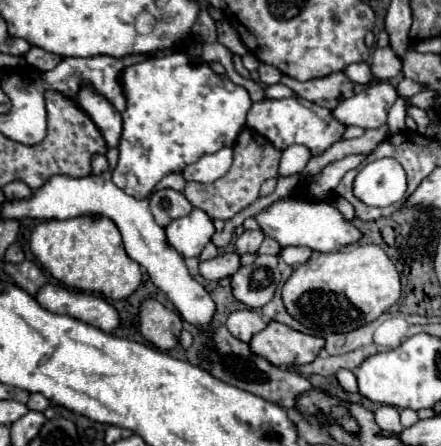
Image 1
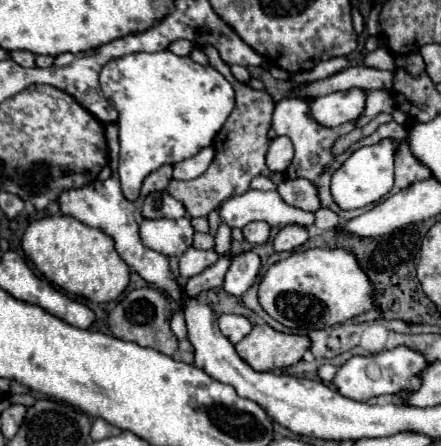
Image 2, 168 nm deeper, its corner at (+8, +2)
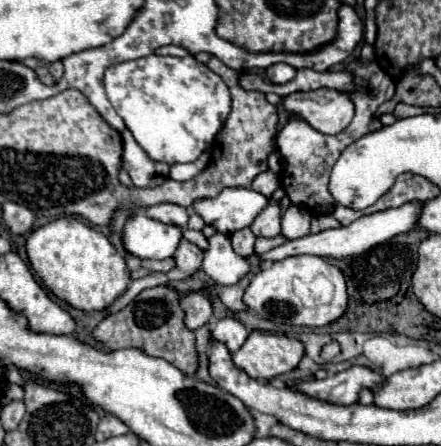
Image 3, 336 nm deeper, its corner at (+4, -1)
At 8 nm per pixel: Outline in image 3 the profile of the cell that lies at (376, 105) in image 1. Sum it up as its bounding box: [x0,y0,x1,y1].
[284,89,354,135]

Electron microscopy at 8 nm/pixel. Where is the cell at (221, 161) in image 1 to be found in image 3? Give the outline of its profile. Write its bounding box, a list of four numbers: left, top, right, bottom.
[170,153,210,181]

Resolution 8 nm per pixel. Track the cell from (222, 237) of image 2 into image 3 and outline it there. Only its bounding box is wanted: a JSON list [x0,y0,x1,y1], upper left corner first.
[202,233,248,285]

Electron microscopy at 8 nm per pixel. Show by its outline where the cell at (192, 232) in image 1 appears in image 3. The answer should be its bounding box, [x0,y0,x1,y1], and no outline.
[122,213,182,259]

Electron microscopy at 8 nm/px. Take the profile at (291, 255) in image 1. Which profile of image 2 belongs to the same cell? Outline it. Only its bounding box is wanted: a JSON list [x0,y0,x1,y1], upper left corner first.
[274,226,308,252]

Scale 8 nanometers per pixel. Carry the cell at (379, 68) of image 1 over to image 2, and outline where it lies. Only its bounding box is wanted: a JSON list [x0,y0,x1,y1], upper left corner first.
[364,48,394,70]

